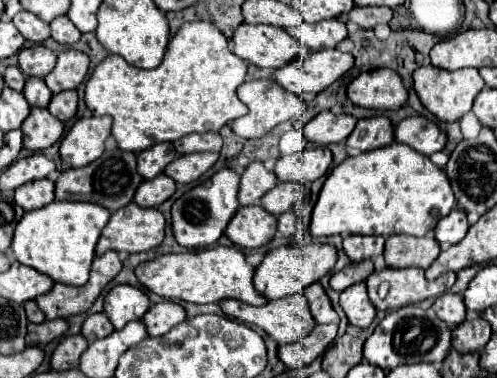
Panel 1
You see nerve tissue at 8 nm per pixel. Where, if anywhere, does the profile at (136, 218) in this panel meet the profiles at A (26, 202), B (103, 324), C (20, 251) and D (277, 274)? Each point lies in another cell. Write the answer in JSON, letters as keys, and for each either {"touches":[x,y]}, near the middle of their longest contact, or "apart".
{"A":"apart","B":"apart","C":{"touches":[100,234]},"D":"apart"}

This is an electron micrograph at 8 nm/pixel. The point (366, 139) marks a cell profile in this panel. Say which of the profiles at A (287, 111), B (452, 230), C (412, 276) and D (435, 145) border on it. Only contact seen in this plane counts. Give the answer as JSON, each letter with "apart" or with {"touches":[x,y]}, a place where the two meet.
{"A":"apart","B":"apart","C":"apart","D":{"touches":[393,133]}}

